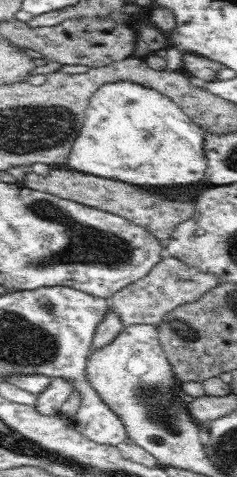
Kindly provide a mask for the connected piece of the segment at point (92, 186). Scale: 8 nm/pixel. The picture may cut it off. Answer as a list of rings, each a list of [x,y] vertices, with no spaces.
[[[53,167],[46,177],[32,172],[30,175],[18,179],[18,184],[41,193],[56,195],[61,199],[68,199],[100,211],[119,215],[119,217],[146,229],[152,236],[164,241],[179,224],[191,219],[191,215],[194,213],[194,200],[178,202],[157,194],[149,195],[147,187],[132,186],[115,181],[115,179],[98,178],[62,167]]]

